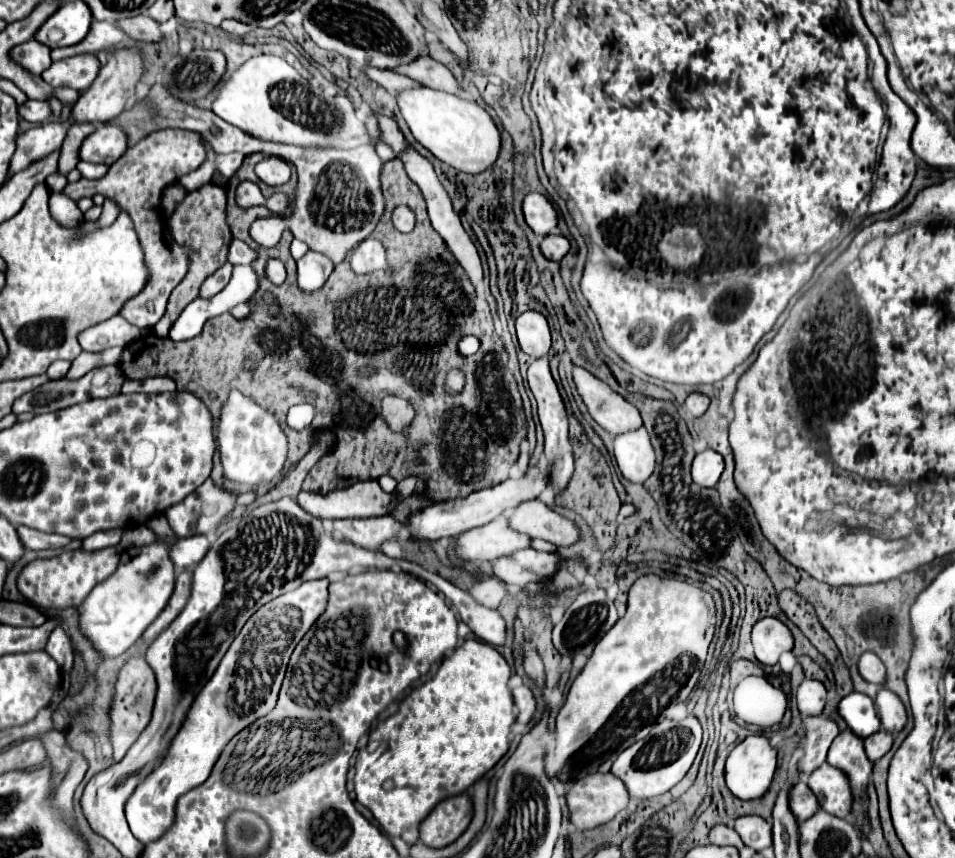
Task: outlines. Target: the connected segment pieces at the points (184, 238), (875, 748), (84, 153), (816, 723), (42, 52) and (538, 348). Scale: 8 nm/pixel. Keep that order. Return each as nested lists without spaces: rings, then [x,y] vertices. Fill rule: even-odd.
[[[206,183],[200,189],[190,191],[186,195],[186,199],[176,207],[174,215],[168,219],[168,227],[170,227],[170,223],[172,223],[172,237],[176,239],[176,243],[190,249],[190,255],[188,255],[190,257],[190,267],[188,267],[186,279],[182,279],[176,285],[176,289],[172,291],[164,317],[154,327],[158,337],[168,337],[170,325],[178,319],[182,309],[192,299],[198,297],[198,291],[200,291],[200,285],[204,283],[204,279],[208,275],[212,275],[220,265],[226,263],[228,243],[232,239],[230,227],[226,223],[226,191],[220,185],[214,185],[214,183]],[[168,311],[170,311],[170,315],[168,315]]]
[[[880,729],[878,733],[870,735],[868,739],[864,739],[864,745],[866,745],[866,755],[872,763],[876,763],[880,757],[884,757],[890,749],[892,749],[892,743],[894,743],[894,737],[888,735],[888,731]]]
[[[100,125],[80,147],[80,161],[112,165],[128,149],[126,133],[116,125]]]
[[[818,715],[818,717],[806,717],[802,721],[802,727],[806,731],[806,747],[804,757],[798,763],[798,773],[800,779],[808,779],[810,773],[826,761],[826,753],[838,735],[838,725],[836,721]]]
[[[30,39],[26,43],[16,45],[10,51],[10,57],[32,75],[40,75],[42,71],[46,71],[52,65],[50,49],[42,43],[38,43],[36,39]]]
[[[526,311],[516,319],[520,347],[530,357],[542,357],[550,349],[550,327],[542,313]]]

